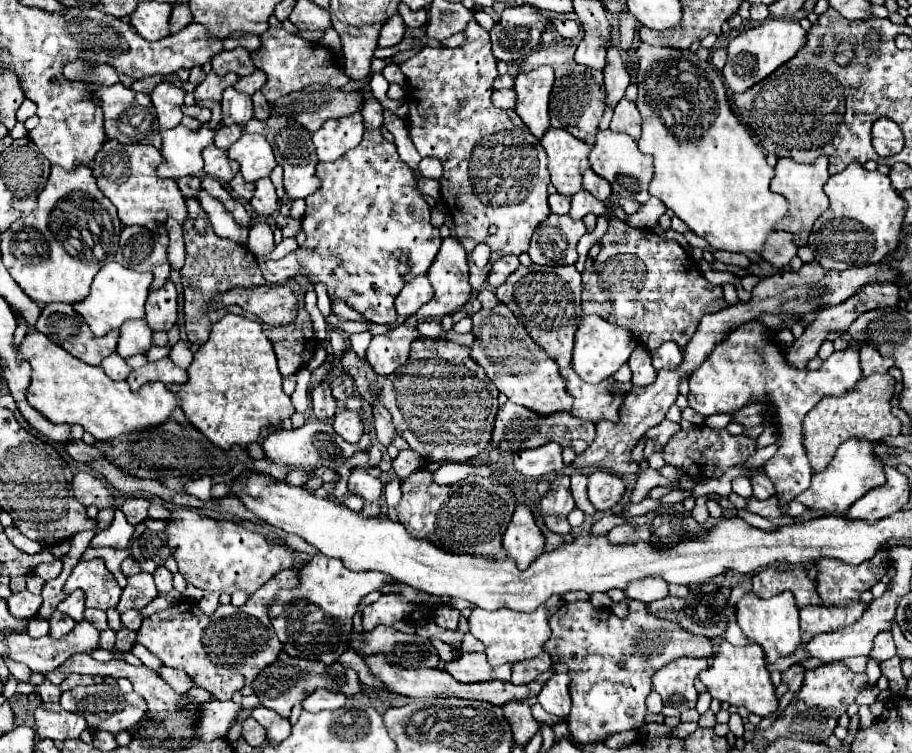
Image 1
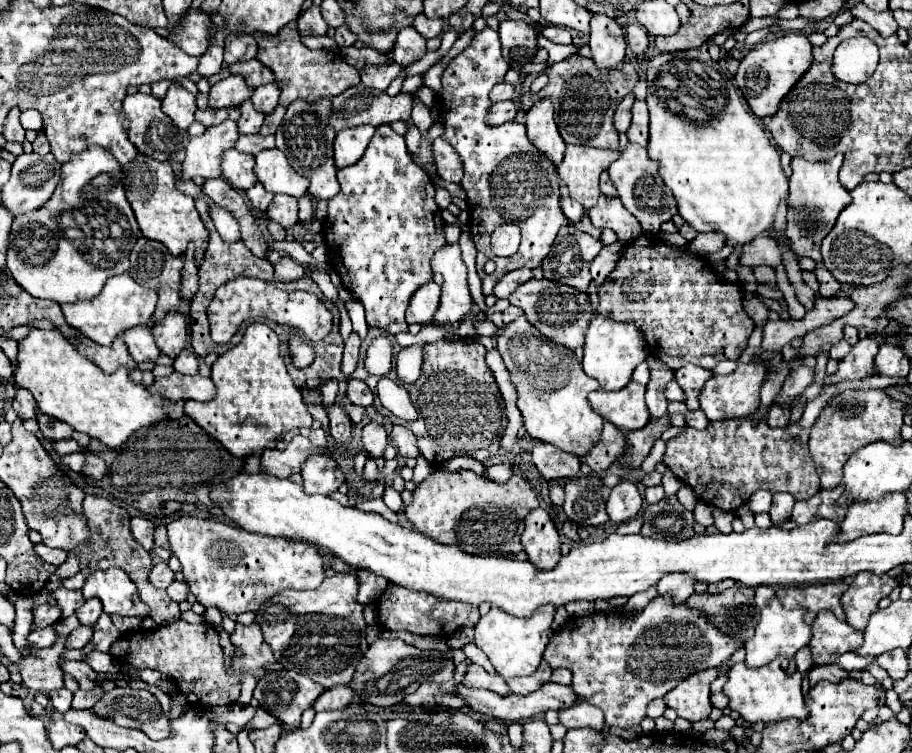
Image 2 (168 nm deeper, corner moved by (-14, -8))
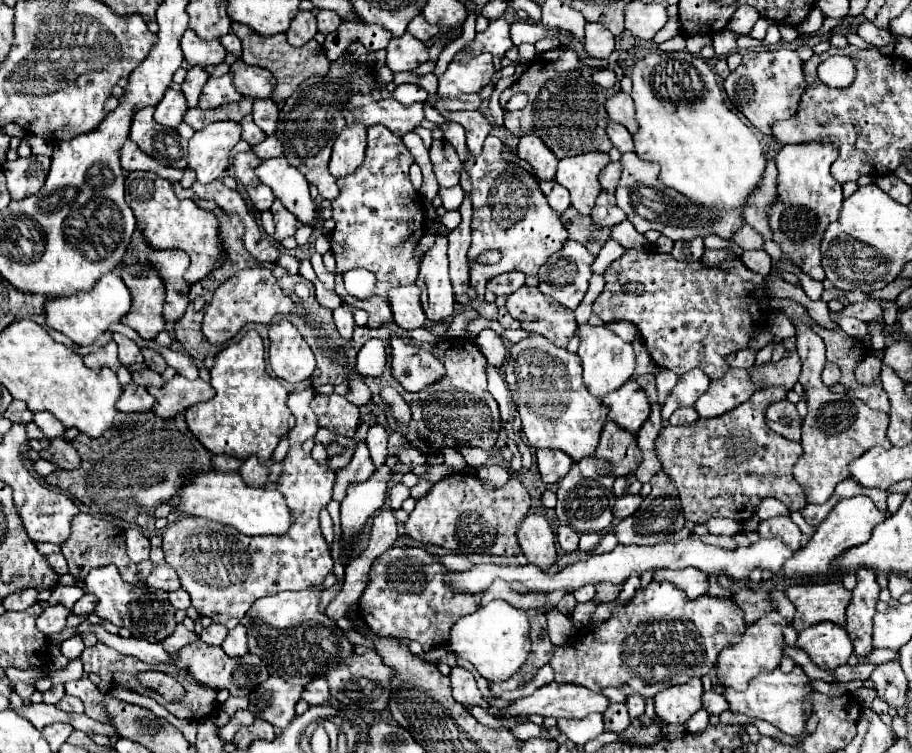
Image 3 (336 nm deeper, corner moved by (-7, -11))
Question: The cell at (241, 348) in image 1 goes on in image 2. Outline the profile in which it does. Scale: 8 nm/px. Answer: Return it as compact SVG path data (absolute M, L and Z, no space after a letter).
M250 324L242 340L212 364L216 398L208 402L186 400L186 414L238 458L262 454L290 430L310 428L314 418L304 406L302 390L294 386L280 354L278 334L266 324Z

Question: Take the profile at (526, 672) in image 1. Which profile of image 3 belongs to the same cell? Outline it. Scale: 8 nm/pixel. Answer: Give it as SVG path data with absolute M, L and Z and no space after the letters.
M529 609L529 637L531 637L531 653L525 661L525 665L509 677L509 681L503 683L493 683L491 691L501 691L501 689L517 689L525 683L531 681L531 677L551 661L555 645L549 641L547 635L547 617L543 613L537 613L537 609Z

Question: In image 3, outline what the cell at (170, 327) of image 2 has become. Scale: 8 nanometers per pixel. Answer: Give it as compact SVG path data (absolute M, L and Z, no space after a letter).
M141 349L141 353L143 353L143 357L145 357L147 369L151 369L151 371L155 371L155 373L163 373L163 371L165 371L167 363L165 363L165 359L163 359L157 351L153 351L153 349Z

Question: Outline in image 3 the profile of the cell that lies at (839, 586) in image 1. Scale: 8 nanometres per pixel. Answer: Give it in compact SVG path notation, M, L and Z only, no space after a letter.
M859 569L857 587L853 589L853 599L847 607L847 625L845 631L853 641L853 653L867 657L873 651L873 615L879 601L879 583L873 569Z

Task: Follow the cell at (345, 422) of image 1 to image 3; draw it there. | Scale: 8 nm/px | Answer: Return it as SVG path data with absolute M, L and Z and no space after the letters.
M381 425L371 427L369 435L367 435L367 447L371 451L375 467L385 465L385 459L387 459L387 429L381 427Z

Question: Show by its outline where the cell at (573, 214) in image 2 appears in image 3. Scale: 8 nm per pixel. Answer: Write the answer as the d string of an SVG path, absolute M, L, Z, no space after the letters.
M553 183L553 189L551 189L551 193L547 195L547 199L549 199L549 205L557 211L557 213L563 213L571 203L569 203L569 191L563 187L563 185L559 185L559 183Z

